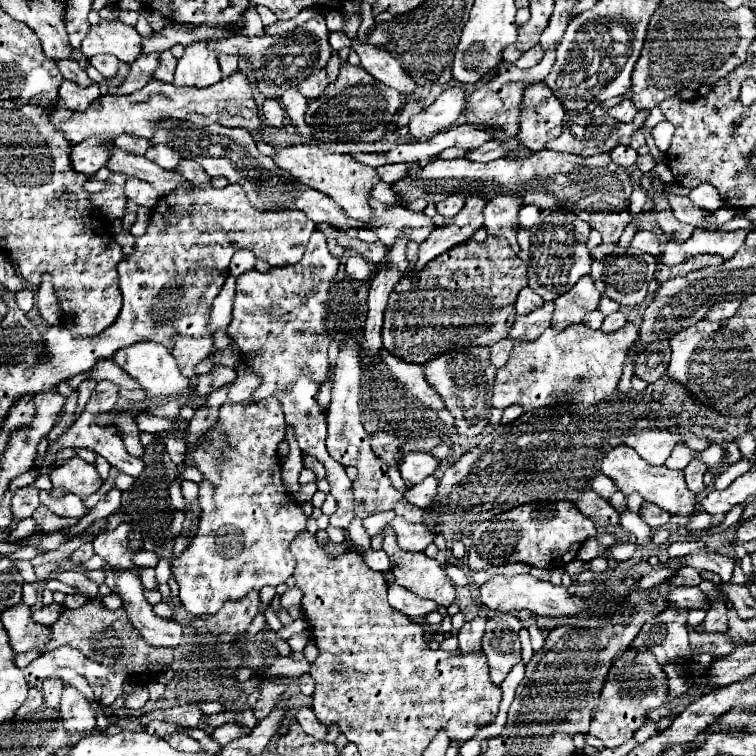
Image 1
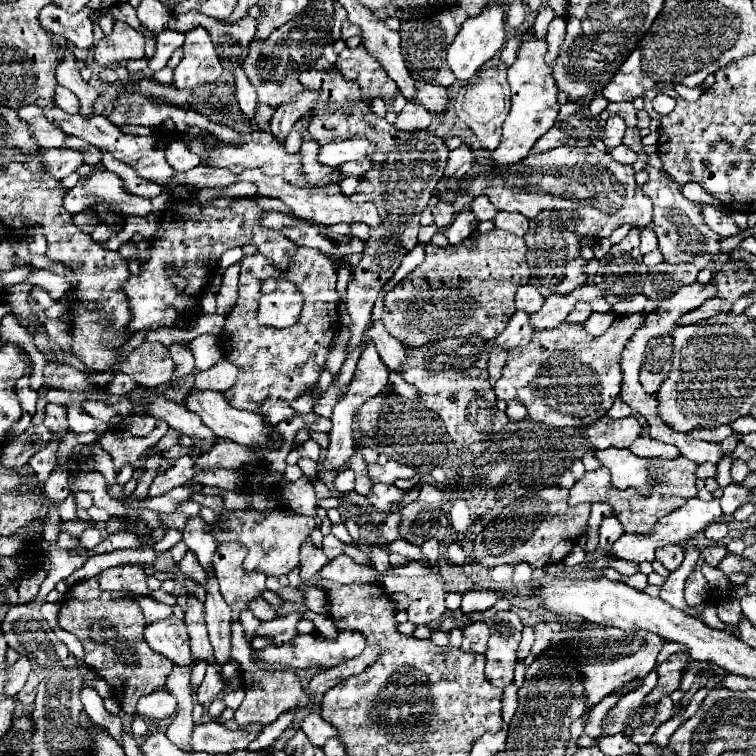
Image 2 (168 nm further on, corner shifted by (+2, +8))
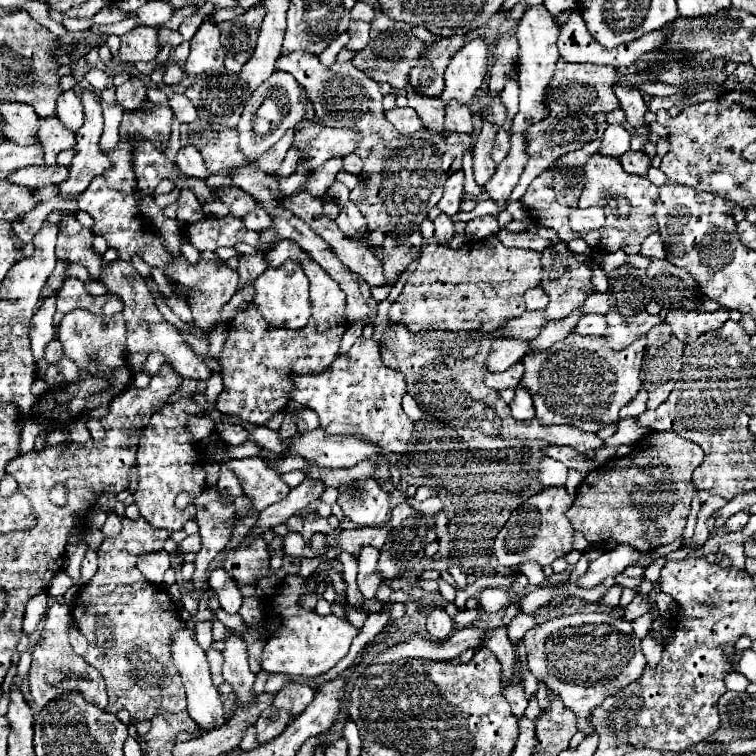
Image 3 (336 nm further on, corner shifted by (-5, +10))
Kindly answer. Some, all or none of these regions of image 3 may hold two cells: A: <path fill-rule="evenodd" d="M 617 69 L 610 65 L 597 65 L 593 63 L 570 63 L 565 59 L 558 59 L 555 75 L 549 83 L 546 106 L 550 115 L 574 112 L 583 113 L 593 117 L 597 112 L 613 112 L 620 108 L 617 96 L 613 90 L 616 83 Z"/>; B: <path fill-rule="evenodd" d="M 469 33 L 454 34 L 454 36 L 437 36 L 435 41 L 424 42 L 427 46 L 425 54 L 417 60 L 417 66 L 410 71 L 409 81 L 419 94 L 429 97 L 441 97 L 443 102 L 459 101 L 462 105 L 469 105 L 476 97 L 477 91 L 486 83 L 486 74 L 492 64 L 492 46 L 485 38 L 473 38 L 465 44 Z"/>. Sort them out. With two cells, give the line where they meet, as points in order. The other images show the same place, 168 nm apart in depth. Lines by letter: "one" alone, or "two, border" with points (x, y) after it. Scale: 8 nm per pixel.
A: one
B: two, border (465, 44), (449, 59), (446, 65), (440, 96)

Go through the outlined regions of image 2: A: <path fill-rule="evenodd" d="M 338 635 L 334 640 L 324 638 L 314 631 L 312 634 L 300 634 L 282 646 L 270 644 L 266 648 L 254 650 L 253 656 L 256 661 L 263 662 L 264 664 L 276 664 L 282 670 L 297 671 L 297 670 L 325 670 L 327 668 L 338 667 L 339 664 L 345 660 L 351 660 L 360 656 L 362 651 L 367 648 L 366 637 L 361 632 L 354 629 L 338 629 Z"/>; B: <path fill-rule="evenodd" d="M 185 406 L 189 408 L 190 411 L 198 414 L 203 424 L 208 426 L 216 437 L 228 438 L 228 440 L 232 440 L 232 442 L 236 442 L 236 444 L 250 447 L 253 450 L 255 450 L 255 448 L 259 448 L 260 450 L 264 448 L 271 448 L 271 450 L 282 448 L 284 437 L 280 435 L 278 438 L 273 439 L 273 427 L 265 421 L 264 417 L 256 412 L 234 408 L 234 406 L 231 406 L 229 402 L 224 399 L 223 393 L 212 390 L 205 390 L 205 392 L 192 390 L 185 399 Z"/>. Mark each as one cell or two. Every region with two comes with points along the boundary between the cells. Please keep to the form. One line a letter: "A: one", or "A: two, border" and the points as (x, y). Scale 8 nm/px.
A: one
B: one

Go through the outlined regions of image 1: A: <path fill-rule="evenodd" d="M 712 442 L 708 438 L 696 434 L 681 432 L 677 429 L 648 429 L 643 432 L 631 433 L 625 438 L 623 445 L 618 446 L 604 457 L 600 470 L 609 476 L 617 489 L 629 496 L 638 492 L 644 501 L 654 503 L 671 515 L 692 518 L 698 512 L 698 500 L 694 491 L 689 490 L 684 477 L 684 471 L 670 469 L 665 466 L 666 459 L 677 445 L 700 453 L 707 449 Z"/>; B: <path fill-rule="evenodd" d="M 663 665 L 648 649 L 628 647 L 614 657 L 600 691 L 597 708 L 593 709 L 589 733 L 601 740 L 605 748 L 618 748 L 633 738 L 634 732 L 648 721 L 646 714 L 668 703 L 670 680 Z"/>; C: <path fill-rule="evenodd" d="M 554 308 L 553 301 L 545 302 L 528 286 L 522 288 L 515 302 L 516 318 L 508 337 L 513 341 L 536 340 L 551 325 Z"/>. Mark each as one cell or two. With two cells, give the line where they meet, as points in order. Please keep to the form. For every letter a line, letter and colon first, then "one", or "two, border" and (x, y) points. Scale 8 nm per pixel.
A: two, border (623, 445), (627, 444), (632, 447), (649, 463), (664, 465)
B: one
C: two, border (545, 303), (527, 313), (516, 314)

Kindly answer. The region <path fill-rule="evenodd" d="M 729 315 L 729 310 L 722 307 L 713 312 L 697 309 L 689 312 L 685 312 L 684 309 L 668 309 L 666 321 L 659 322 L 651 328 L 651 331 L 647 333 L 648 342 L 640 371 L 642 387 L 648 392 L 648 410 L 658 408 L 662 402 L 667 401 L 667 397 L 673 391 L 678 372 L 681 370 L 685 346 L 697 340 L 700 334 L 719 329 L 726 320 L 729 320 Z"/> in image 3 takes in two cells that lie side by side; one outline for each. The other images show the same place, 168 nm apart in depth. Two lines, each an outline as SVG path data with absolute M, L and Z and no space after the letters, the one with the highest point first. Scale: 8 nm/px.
M722 307L713 312L668 309L665 320L670 324L673 334L687 345L697 340L700 334L719 329L726 320L729 320L729 315L729 310Z
M666 321L659 322L647 333L648 342L640 371L642 387L648 392L647 409L653 410L667 401L673 391L683 362L683 344Z

